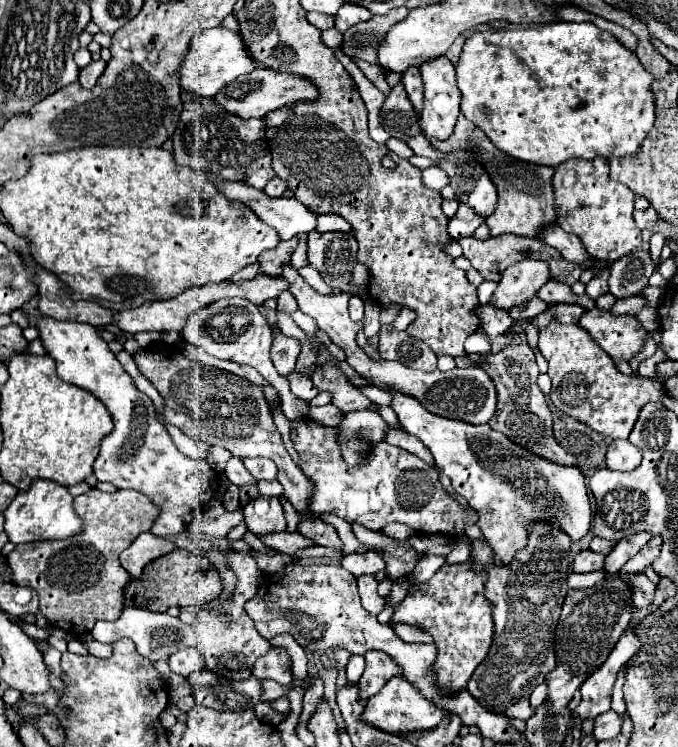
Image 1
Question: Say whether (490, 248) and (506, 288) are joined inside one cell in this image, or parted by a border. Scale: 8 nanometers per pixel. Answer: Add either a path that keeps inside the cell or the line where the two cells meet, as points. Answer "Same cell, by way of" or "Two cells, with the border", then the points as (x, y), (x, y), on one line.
Two cells, with the border (497, 282), (500, 281), (507, 267), (527, 259), (546, 261), (552, 277)

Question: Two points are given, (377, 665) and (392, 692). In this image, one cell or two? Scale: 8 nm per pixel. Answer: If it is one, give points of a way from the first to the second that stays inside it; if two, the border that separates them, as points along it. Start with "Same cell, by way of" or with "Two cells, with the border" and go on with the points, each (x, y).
Two cells, with the border (364, 708), (366, 708), (368, 698), (379, 693), (389, 679), (396, 676), (404, 677)

